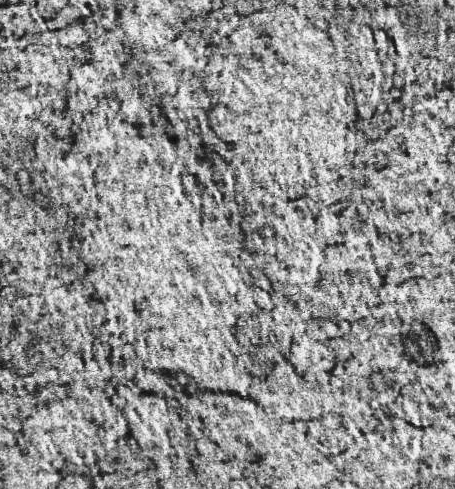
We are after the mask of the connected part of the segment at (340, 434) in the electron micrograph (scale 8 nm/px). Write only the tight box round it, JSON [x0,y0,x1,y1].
[304,417,354,455]

